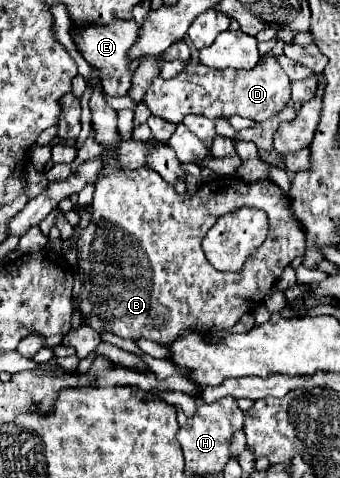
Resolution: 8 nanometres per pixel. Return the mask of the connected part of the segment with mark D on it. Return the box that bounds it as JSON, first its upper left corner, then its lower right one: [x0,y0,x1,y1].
[143,56,291,124]

